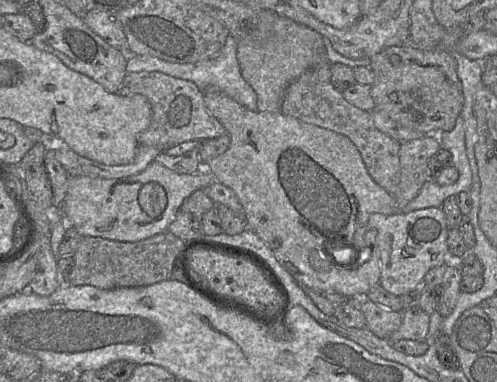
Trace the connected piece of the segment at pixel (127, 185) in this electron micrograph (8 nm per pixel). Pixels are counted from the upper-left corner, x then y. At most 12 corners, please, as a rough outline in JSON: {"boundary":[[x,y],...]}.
{"boundary":[[156,161],[119,179],[69,176],[61,216],[81,236],[167,231],[205,168]]}

